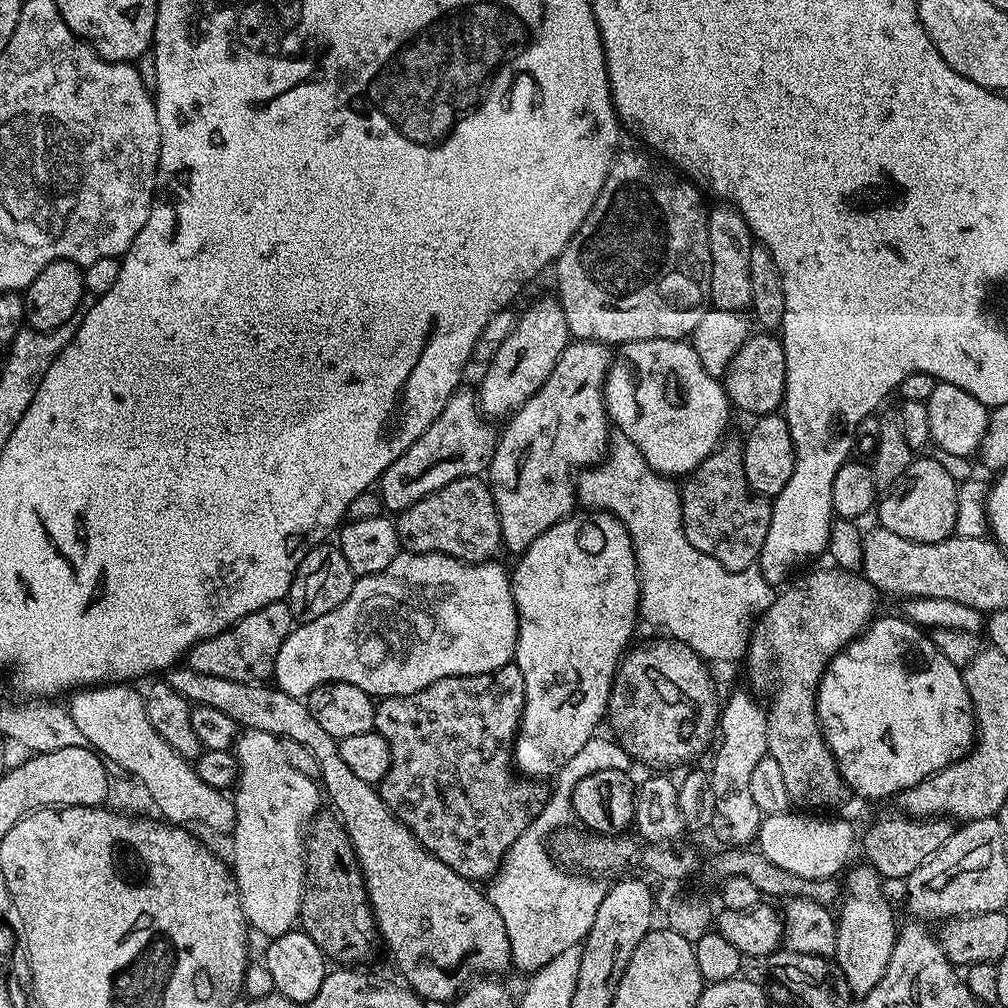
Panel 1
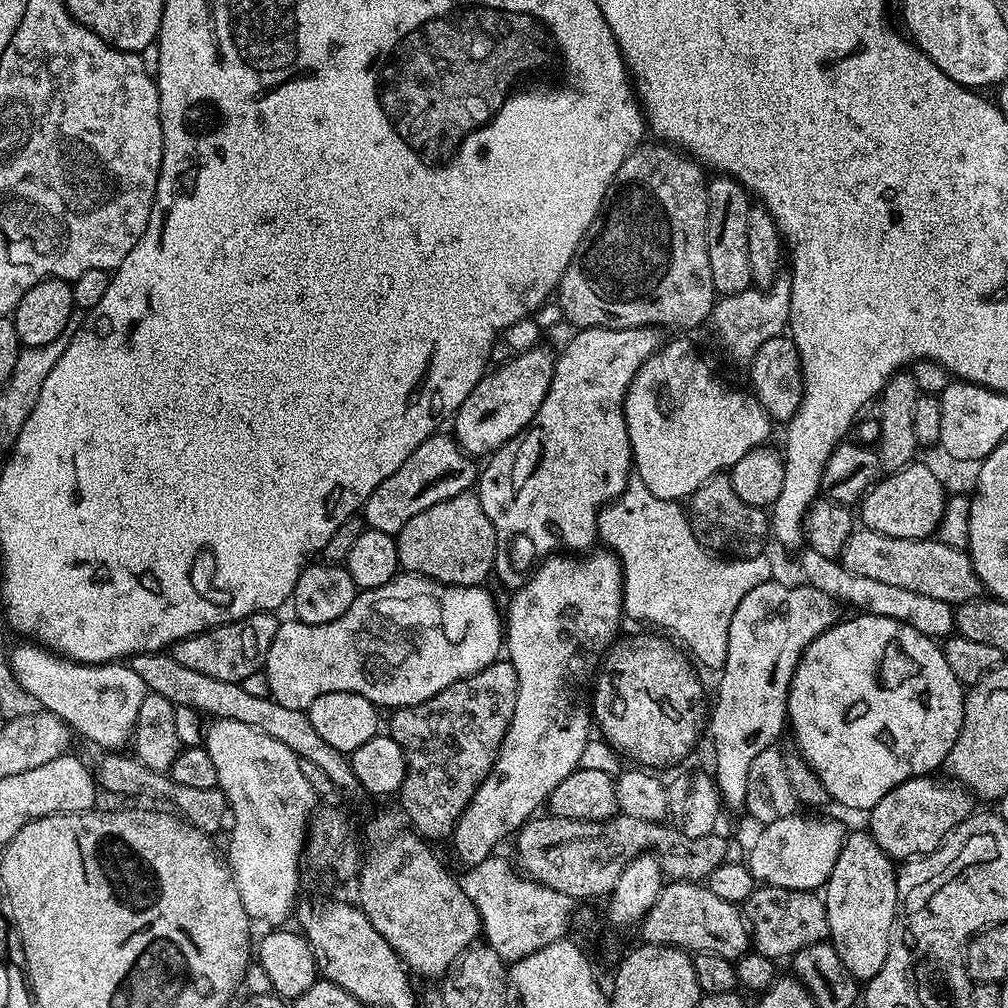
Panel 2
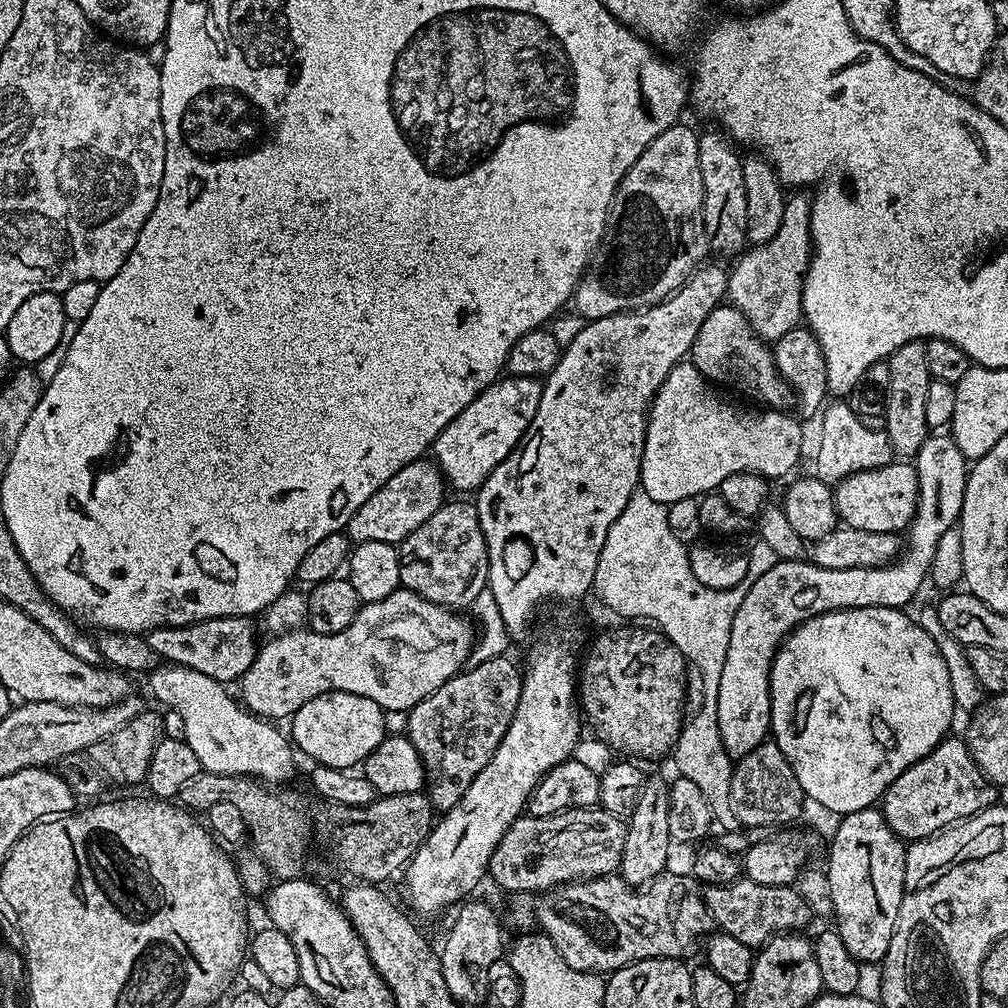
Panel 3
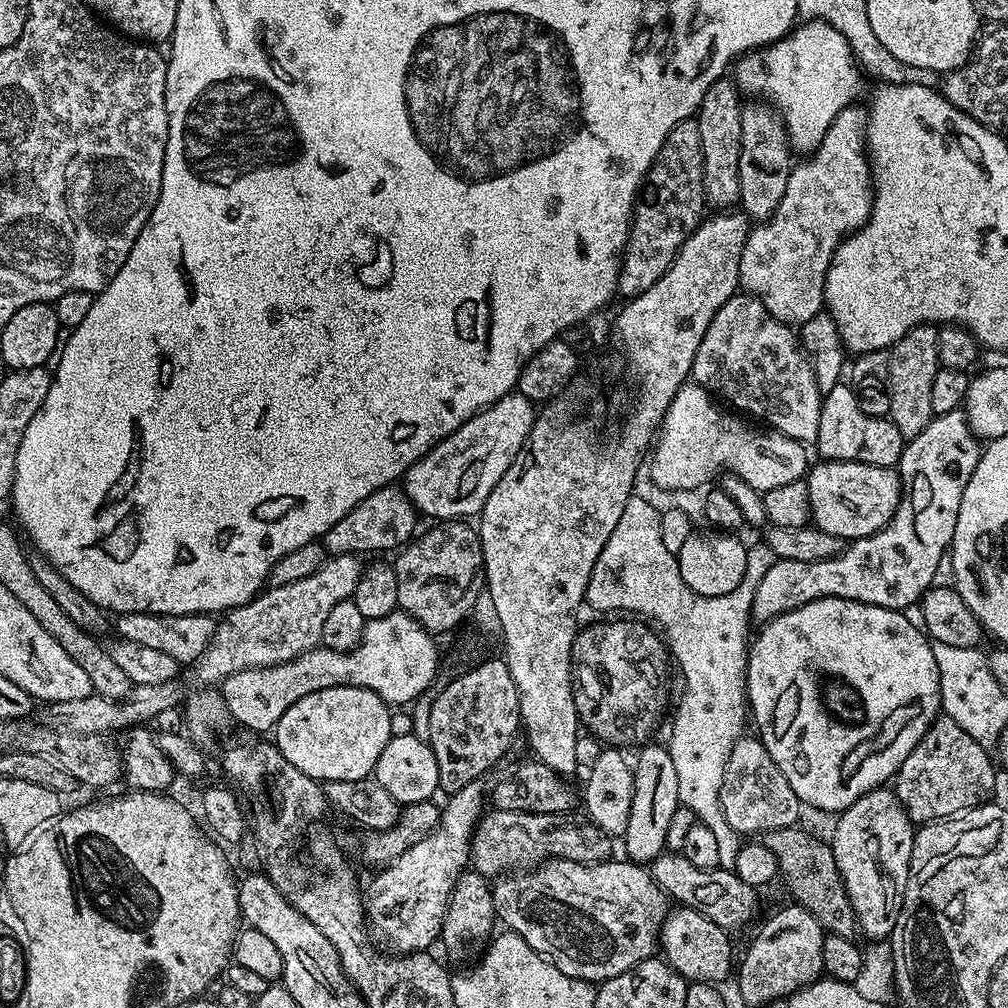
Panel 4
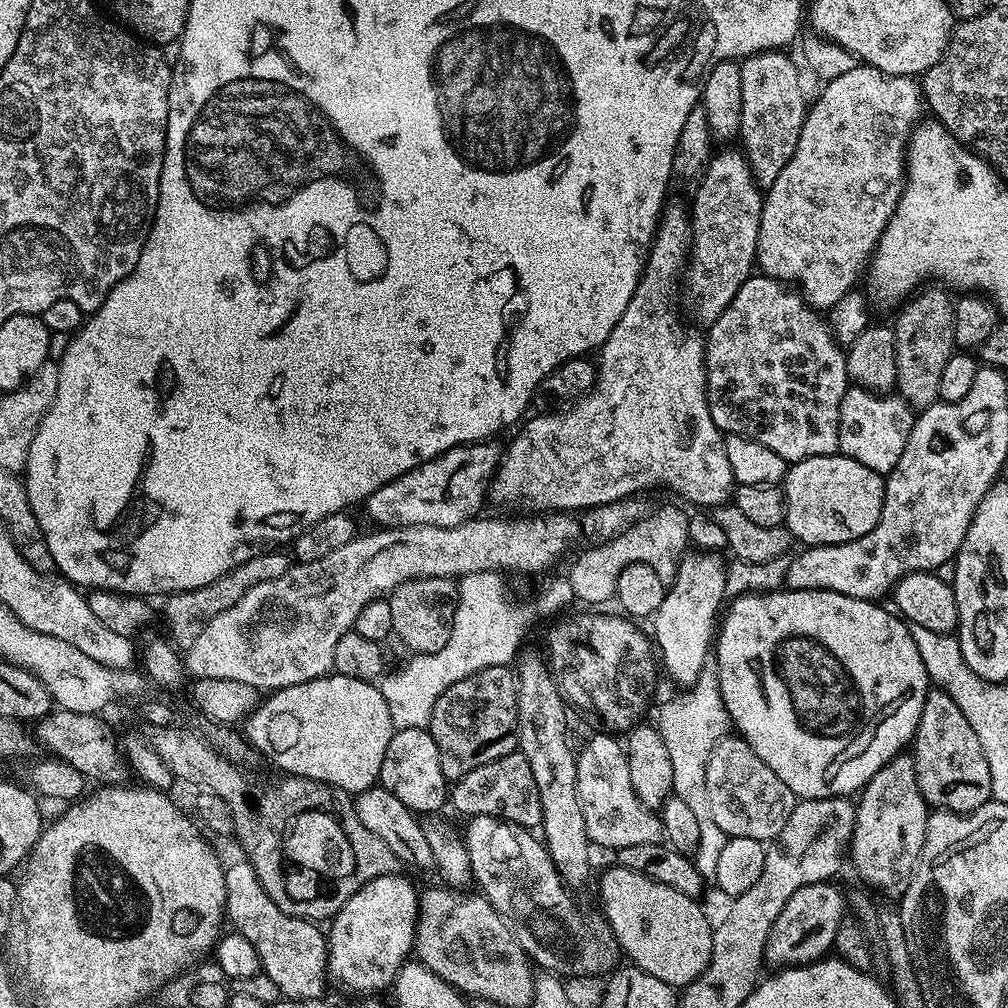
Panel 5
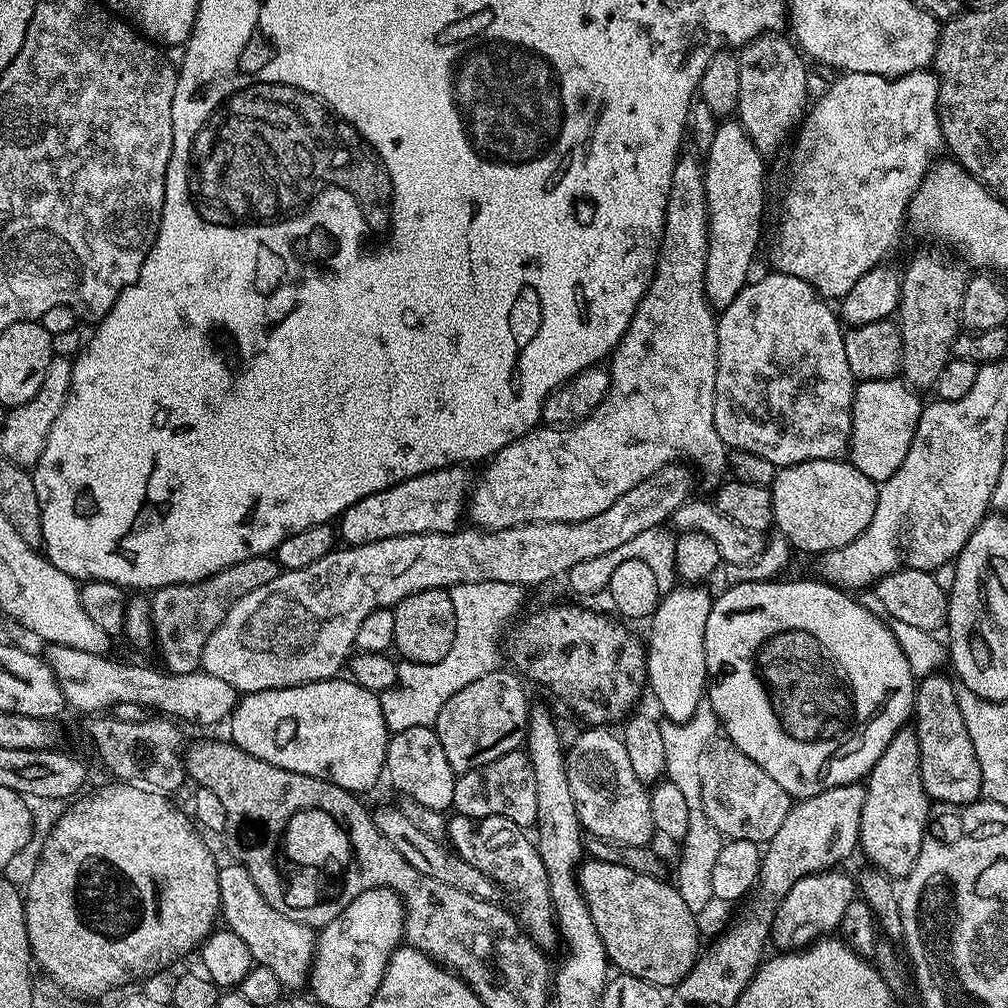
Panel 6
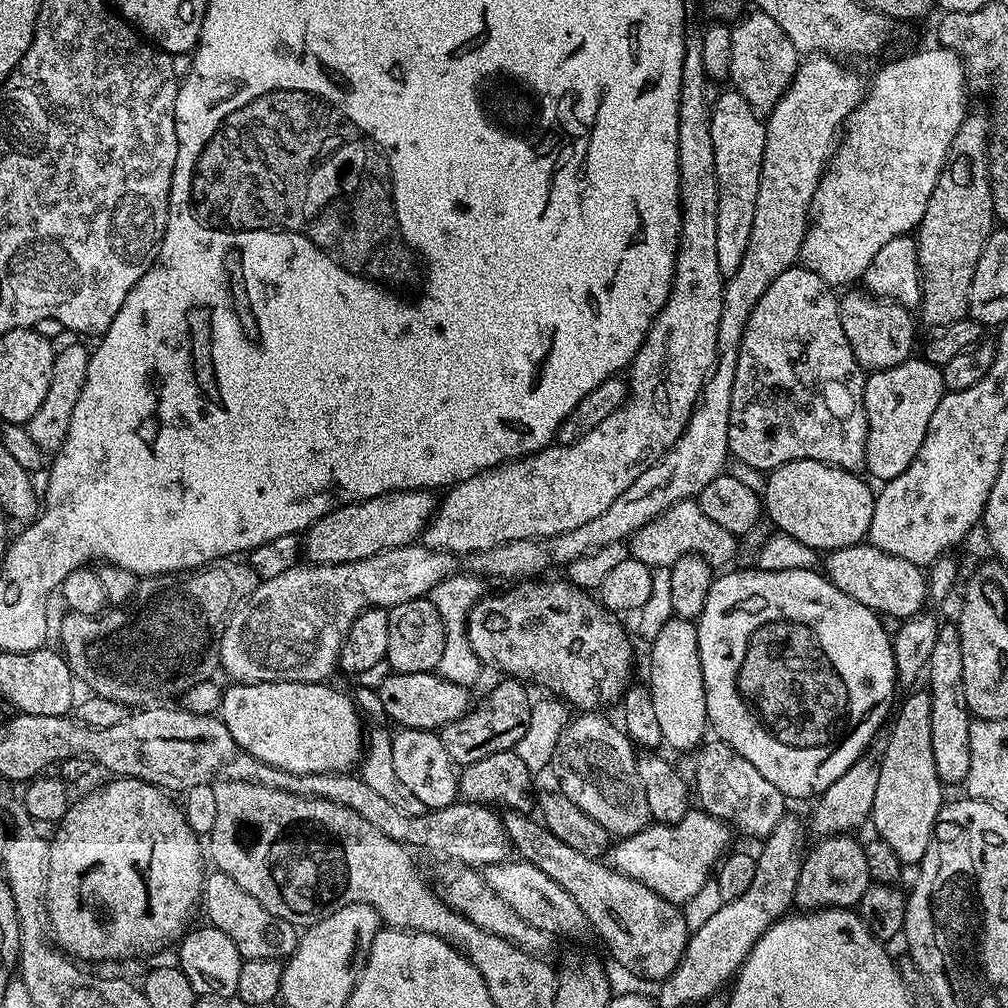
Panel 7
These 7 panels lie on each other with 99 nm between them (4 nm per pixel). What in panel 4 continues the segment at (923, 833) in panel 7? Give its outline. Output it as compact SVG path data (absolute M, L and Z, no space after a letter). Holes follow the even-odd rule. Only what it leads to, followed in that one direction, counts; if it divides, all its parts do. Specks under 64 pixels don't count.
M881 786L870 790L862 798L858 798L849 808L839 813L836 829L830 835L834 862L838 862L838 870L844 879L846 894L850 894L850 902L856 911L860 923L860 931L869 941L887 941L898 922L898 914L902 910L904 891L908 885L908 871L912 865L912 847L914 846L914 825L906 810L900 804L891 787Z

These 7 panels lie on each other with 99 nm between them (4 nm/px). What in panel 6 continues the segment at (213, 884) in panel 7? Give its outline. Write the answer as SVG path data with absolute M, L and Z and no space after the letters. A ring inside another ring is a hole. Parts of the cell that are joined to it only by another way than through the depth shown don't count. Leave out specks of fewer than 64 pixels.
M228 862L218 874L218 894L220 895L220 916L226 923L227 931L238 934L250 950L253 961L259 967L274 970L285 989L300 988L309 983L312 956L316 952L317 933L302 921L287 917L262 898L258 886L250 874L240 864Z

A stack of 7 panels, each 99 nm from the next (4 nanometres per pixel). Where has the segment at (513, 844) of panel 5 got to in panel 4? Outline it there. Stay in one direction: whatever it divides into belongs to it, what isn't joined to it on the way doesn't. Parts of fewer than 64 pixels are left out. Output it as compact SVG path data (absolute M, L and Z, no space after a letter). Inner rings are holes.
M609 858L600 861L598 864L579 864L569 860L545 860L543 864L529 867L519 874L505 874L499 877L492 884L492 901L494 902L497 921L501 925L504 924L503 927L507 931L517 932L519 936L526 938L526 942L535 952L542 954L551 964L558 966L558 970L562 970L562 974L566 974L570 978L578 978L579 980L587 980L589 982L603 982L614 978L618 974L622 974L626 970L630 970L633 966L641 964L644 960L653 959L657 955L658 945L661 943L661 928L664 920L667 919L670 913L669 897L663 889L656 885L651 871L645 865L633 864L627 858L616 859Z

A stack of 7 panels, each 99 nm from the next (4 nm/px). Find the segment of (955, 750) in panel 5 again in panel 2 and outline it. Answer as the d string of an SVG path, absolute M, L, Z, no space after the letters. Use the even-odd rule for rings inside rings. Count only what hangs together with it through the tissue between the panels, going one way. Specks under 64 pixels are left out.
M935 775L916 776L902 782L882 798L867 813L867 831L872 833L874 842L882 846L886 855L896 862L907 862L917 856L933 852L948 838L948 833L973 815L974 797L963 784L951 779L935 780Z

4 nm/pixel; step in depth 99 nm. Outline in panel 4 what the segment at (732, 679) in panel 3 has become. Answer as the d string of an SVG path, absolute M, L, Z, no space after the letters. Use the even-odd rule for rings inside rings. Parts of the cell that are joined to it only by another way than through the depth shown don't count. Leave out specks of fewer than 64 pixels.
M963 411L933 416L929 425L917 437L905 443L904 453L901 454L898 465L902 489L900 505L892 521L881 532L851 541L834 558L818 562L798 562L779 558L775 560L770 570L762 574L762 582L758 582L758 590L754 592L751 619L767 622L783 612L789 612L818 598L846 598L897 610L908 610L911 604L913 607L932 587L934 570L937 569L938 562L943 555L950 552L954 526L958 522L958 506L962 506L962 490L966 490L966 482L970 482L974 466L978 466L981 451L981 441L970 430Z

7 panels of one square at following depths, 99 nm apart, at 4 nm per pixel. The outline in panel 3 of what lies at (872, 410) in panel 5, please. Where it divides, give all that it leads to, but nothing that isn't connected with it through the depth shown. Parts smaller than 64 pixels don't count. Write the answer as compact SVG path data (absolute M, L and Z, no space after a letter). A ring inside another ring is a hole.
M832 402L823 409L820 420L820 441L816 444L816 468L814 474L822 482L837 485L850 474L862 470L881 468L893 463L894 453L883 427L871 428L856 417L856 412L848 402Z

